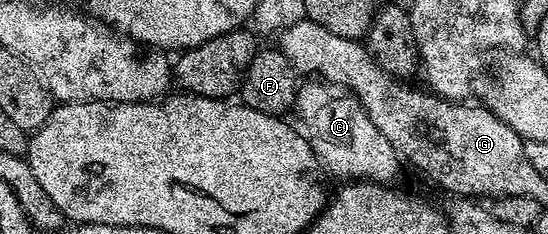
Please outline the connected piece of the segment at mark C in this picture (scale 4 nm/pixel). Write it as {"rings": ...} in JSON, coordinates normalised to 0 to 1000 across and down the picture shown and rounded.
{"rings":[[[560,346],[538,410],[536,470],[546,474],[547,517],[560,538],[558,573],[566,581],[568,628],[582,667],[588,709],[602,744],[606,731],[619,774],[668,774],[701,791],[723,778],[719,765],[728,748],[732,671],[717,620],[710,620],[710,598],[695,585],[695,551],[673,517],[673,483],[666,483],[646,397],[613,355]]]}

